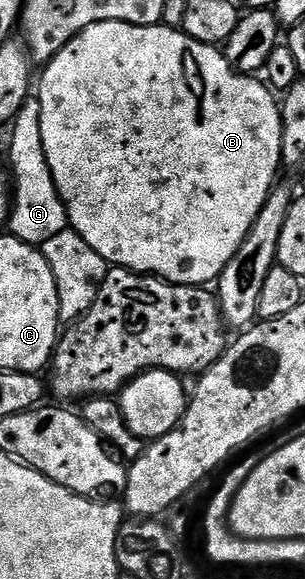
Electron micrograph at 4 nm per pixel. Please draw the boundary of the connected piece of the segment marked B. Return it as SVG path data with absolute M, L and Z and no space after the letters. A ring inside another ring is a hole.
M102 21L96 25L90 25L85 31L76 35L65 47L61 47L61 51L57 51L57 55L46 62L42 69L43 78L40 81L38 78L37 81L37 96L41 103L41 139L45 143L45 159L49 159L49 171L53 171L53 183L57 183L57 191L65 203L68 226L74 229L77 235L81 235L81 239L85 239L85 243L89 243L89 247L93 247L93 251L97 251L97 255L101 255L101 259L105 259L108 266L130 269L133 273L158 277L170 281L173 285L207 287L218 282L219 276L223 274L229 263L229 259L233 259L233 255L237 255L237 247L241 247L241 243L245 243L245 235L249 235L257 215L261 215L261 207L265 207L265 199L277 184L275 176L278 175L279 169L281 170L283 162L281 155L281 127L283 124L281 123L281 105L276 94L258 76L236 71L227 62L227 54L222 48L201 43L197 39L193 39L188 33L184 33L182 28L170 29L168 25L162 23L157 25L130 25L120 21Z

